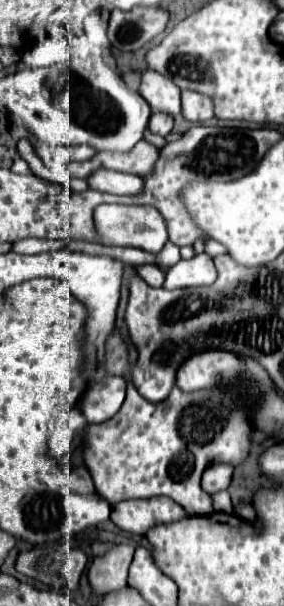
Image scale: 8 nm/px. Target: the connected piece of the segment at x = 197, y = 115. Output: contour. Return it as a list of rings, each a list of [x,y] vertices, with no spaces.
[[[182,90],[182,116],[190,122],[204,122],[214,118],[214,102],[192,90]]]

